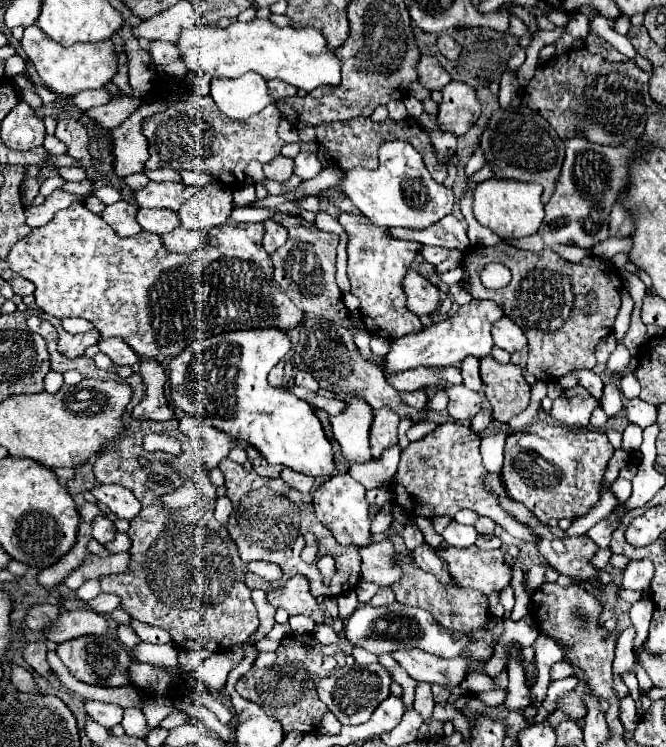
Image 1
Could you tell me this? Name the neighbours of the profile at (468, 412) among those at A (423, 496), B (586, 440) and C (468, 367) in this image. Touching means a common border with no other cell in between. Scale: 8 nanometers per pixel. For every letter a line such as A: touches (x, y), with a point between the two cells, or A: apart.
A: touches (460, 420)
B: apart
C: touches (469, 388)

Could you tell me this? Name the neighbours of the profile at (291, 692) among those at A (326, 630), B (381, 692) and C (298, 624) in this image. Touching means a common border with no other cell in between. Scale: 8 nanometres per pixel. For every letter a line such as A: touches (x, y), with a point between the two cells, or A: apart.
A: touches (320, 643)
B: touches (318, 695)
C: touches (301, 634)

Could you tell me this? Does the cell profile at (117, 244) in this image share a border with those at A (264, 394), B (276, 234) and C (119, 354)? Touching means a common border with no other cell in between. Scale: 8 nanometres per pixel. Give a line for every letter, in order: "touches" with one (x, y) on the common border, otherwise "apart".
A: touches (231, 331)
B: touches (262, 240)
C: touches (125, 343)

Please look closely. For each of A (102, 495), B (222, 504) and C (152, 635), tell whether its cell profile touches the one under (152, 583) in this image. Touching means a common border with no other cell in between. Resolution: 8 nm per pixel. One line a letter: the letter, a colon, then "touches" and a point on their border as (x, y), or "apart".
A: touches (131, 491)
B: touches (215, 517)
C: touches (154, 625)

